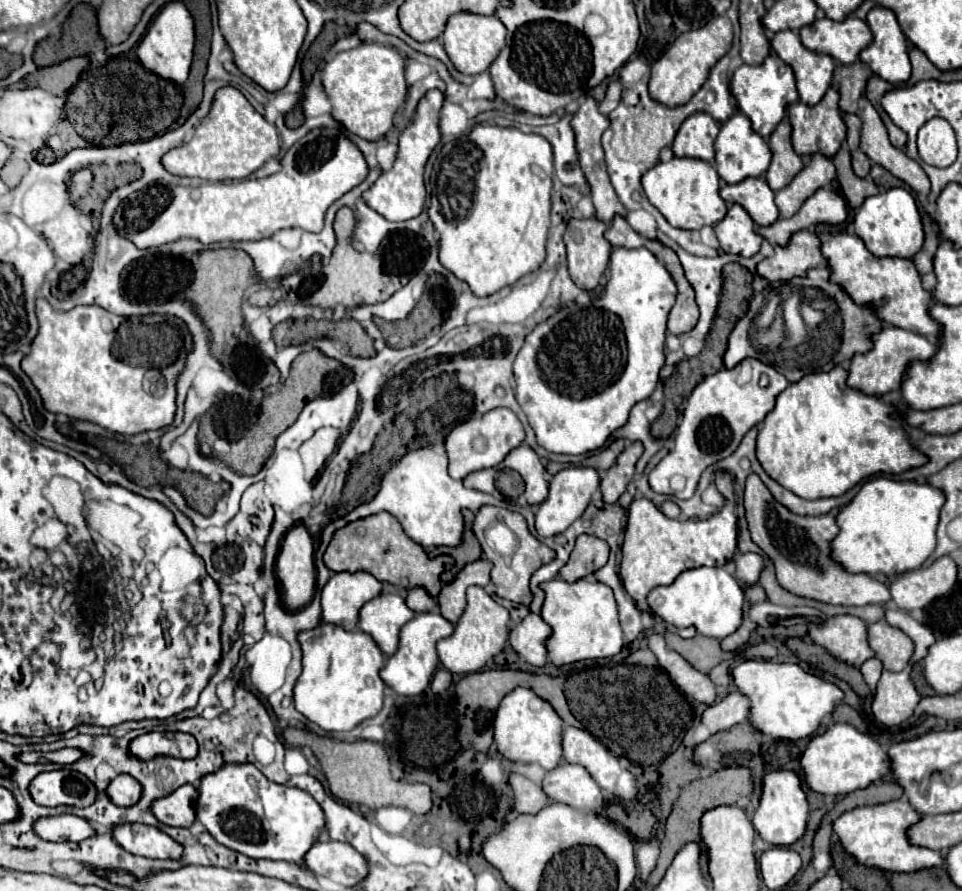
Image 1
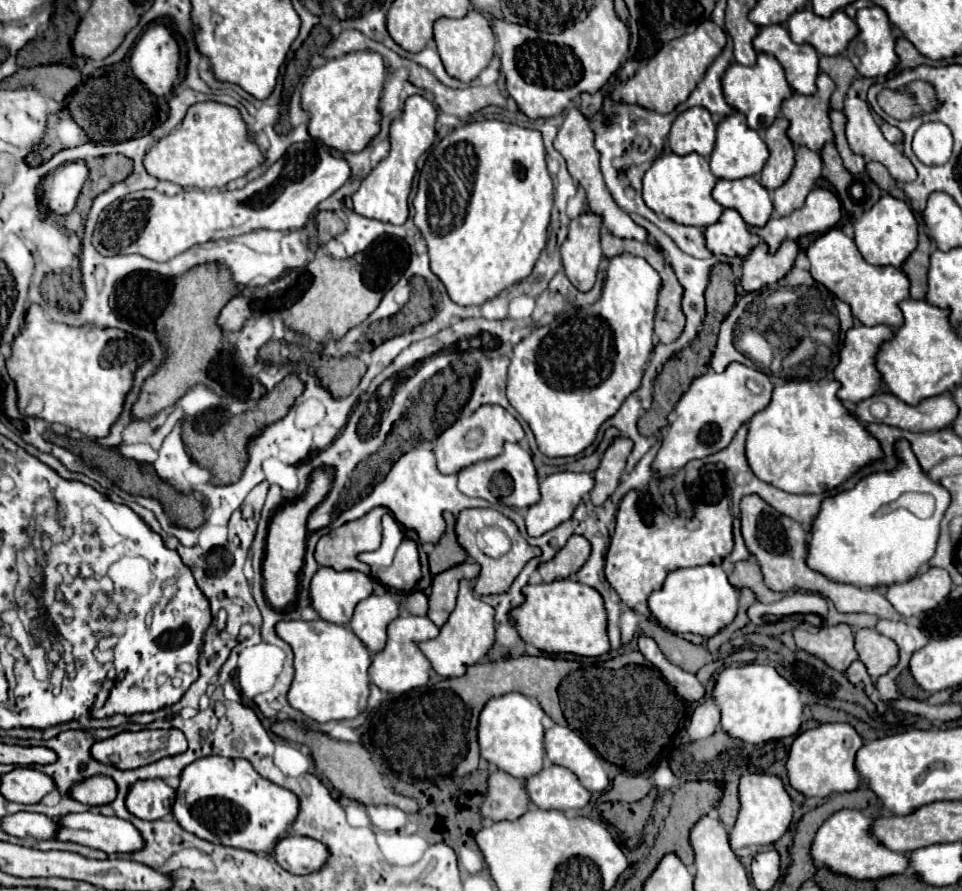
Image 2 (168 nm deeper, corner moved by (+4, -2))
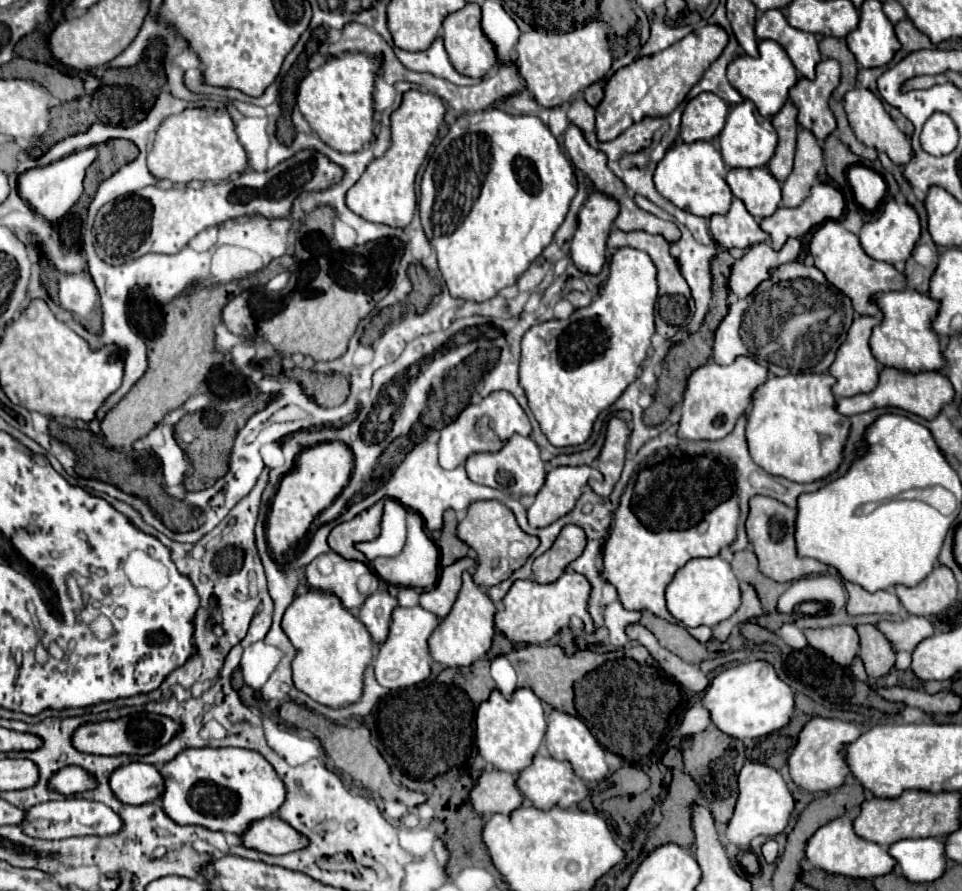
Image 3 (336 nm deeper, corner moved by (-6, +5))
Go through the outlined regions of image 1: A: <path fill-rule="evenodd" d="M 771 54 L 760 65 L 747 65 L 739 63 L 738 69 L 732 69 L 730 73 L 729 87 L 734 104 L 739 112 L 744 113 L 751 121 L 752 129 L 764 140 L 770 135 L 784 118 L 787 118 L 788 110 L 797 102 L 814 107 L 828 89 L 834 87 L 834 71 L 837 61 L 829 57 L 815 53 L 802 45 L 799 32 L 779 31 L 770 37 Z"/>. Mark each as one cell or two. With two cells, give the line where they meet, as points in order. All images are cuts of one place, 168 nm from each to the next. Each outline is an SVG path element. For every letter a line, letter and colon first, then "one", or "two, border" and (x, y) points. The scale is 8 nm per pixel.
A: two, border (772, 50), (793, 71), (799, 101)

